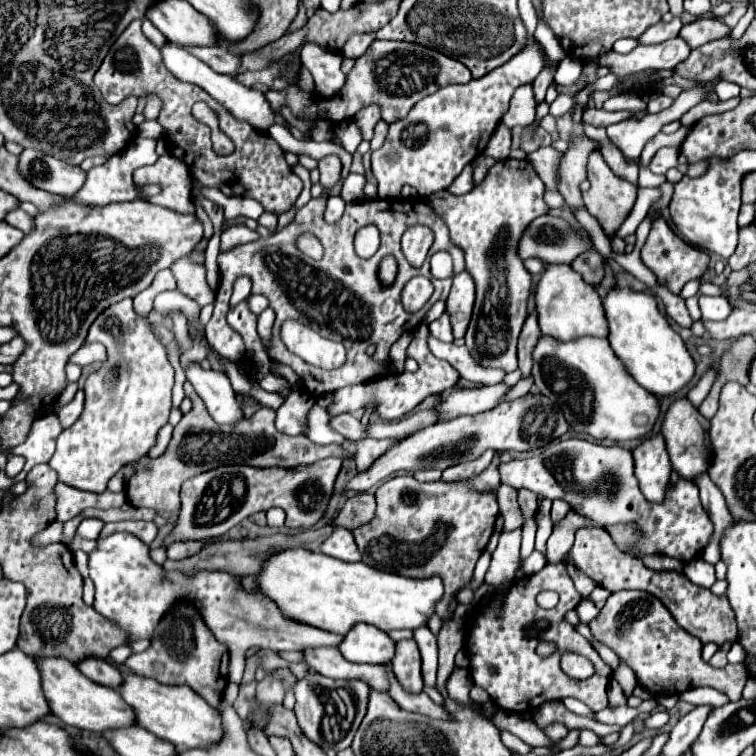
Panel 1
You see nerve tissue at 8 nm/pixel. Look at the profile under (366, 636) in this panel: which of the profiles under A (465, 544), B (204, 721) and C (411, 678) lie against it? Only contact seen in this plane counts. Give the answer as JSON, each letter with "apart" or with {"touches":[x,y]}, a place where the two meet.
{"A":"apart","B":"apart","C":{"touches":[394,655]}}

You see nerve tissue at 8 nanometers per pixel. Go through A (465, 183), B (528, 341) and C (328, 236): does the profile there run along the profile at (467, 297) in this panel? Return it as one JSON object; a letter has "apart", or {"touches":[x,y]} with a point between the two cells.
{"A":"apart","B":"apart","C":{"touches":[450,288]}}

